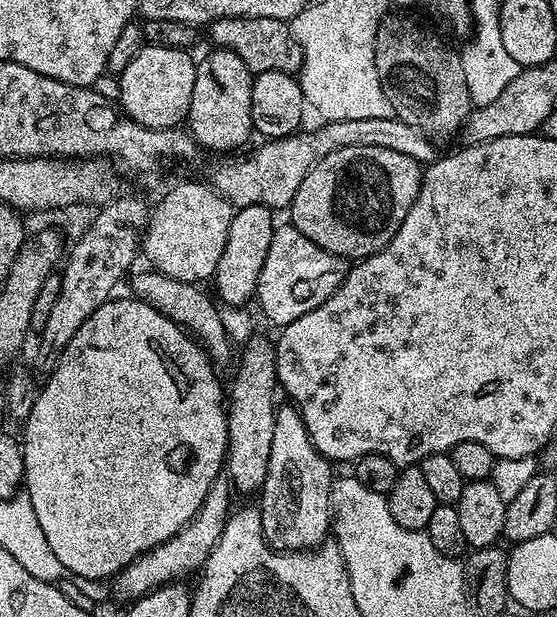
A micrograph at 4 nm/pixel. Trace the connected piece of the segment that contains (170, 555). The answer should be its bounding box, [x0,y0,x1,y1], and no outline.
[115,477,231,601]

